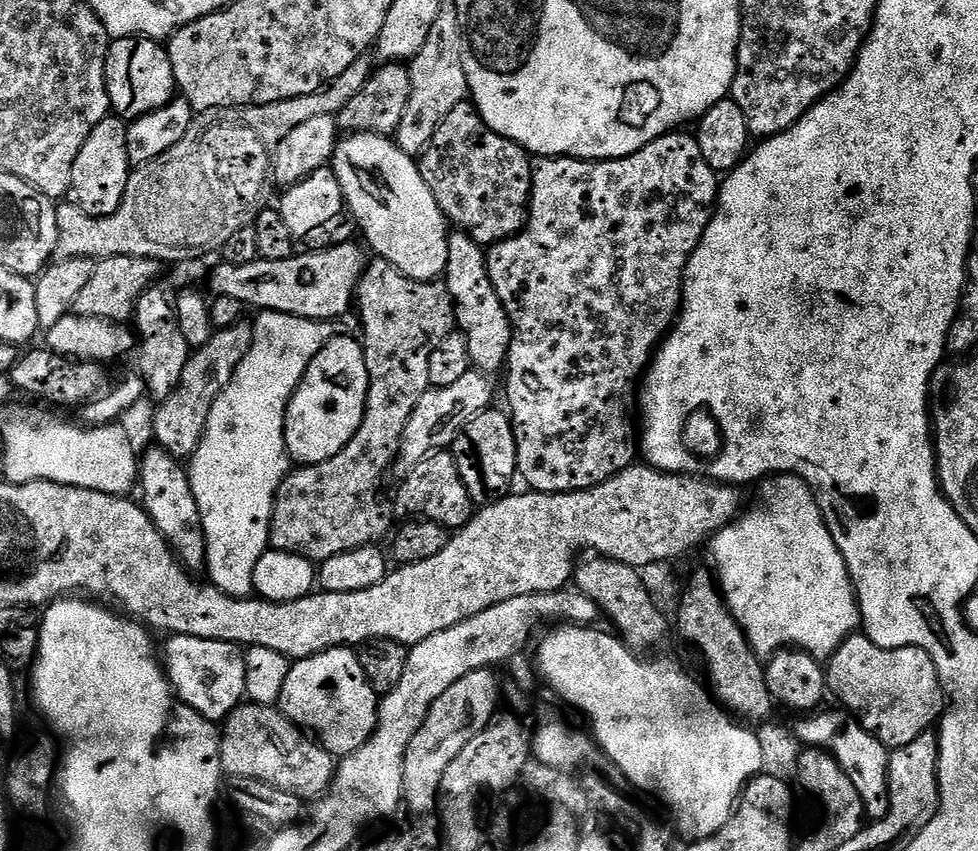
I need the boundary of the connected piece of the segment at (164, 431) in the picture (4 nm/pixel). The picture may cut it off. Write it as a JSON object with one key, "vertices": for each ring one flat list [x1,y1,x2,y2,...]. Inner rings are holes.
{"vertices":[[241,322,213,331,211,338,189,355,174,394,155,405,156,417,152,420,152,432,156,435,155,443,159,447,165,448,177,458,190,458,194,455,218,394,222,394,230,378,234,378,234,370,240,365,251,345,252,324]]}

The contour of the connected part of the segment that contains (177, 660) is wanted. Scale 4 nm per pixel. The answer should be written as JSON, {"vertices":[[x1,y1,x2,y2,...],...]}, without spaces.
{"vertices":[[193,636,167,637,168,645,162,648,162,667,172,684,173,693,183,702,189,704,198,714,213,722,223,722,228,716,239,708,245,699,246,686,246,652,241,645,230,642,218,642,206,638,194,638]]}

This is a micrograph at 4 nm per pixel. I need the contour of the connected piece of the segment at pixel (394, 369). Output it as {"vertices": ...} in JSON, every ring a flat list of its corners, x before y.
{"vertices":[[372,258,367,261,356,290,355,303,358,308,360,304,360,324,364,327,362,343,368,371,368,397,362,426,358,426,354,438,350,438,350,442,346,442,346,446,342,446,334,458,289,471,280,484,272,511,271,547,278,552,298,554,313,562,323,562,334,558,334,554,355,548,379,545,379,540,393,531,393,517,390,512,388,517,387,510,376,504,376,491,383,486,384,475,393,471,406,422,410,422,410,414,414,414,418,398,422,398,430,387,430,354,434,354,434,346,438,346,446,334,454,331,452,299,447,283,440,278,415,281,384,259]]}

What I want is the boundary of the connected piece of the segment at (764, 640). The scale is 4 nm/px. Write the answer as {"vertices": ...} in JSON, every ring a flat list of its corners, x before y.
{"vertices":[[777,474,763,481,764,489,760,492,760,501,752,509,741,511,732,523,726,525,723,530,715,533,710,541,712,547,712,564,714,575,719,583,720,591,724,593,724,603,732,611,732,617,738,622,738,626,746,634,748,644,757,656,767,658,780,651,781,648,798,647,804,652,809,652,811,656,817,658,831,657,833,652,840,648,840,643,848,639,861,627,860,605,856,602,856,589,852,586,852,580,848,576,848,567,838,550,834,546,834,538,824,521,822,510,818,506,816,496,812,493,812,487,804,481,801,476,795,474]]}

